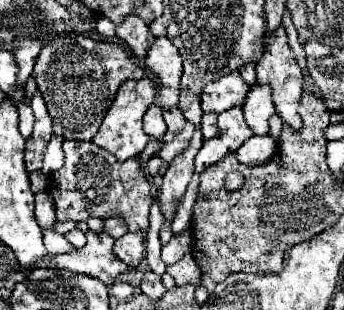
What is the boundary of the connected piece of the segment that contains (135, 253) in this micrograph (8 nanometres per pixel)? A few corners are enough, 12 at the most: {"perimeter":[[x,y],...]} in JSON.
{"perimeter":[[144,233],[114,241],[120,261],[136,267],[146,253]]}

